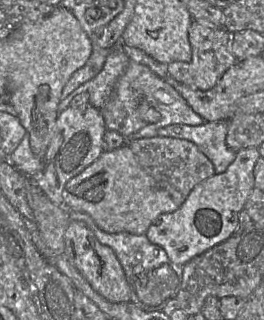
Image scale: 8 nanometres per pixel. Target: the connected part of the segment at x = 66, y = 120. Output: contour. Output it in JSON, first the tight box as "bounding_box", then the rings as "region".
{"bounding_box":[30,103,106,206],"region":[[[89,103],[79,108],[69,106],[58,115],[54,136],[45,154],[44,168],[35,177],[30,178],[52,203],[64,206],[63,191],[66,183],[105,151],[105,132],[106,127],[100,110]]]}

